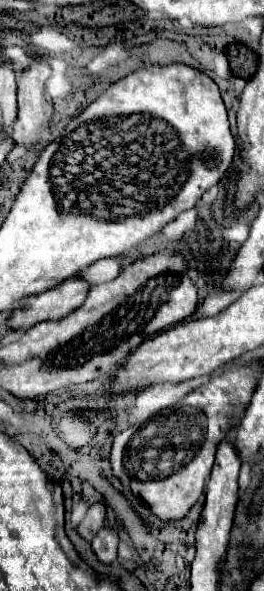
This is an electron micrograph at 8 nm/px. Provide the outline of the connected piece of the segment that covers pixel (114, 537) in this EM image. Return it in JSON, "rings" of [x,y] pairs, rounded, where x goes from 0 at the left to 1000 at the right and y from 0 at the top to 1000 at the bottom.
{"rings":[[[379,895],[348,915],[348,932],[364,936],[379,953],[417,956],[439,946],[439,922],[447,922],[447,902],[424,895]]]}

